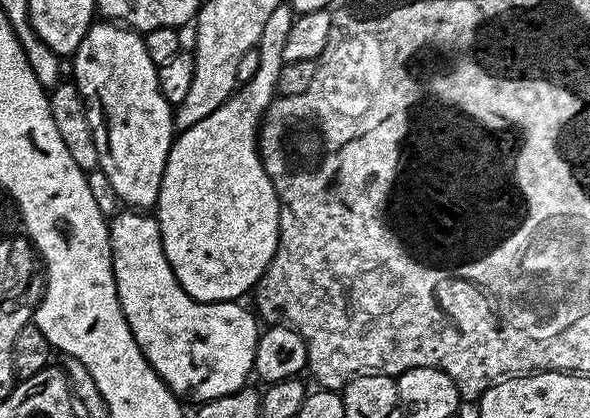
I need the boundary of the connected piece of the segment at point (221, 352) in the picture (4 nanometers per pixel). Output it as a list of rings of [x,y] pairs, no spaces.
[[[122,210],[109,226],[122,313],[144,358],[174,395],[183,402],[205,402],[247,387],[260,335],[255,313],[251,309],[250,313],[242,302],[206,304],[192,299],[180,286],[164,254],[162,235],[153,215],[142,210]]]

